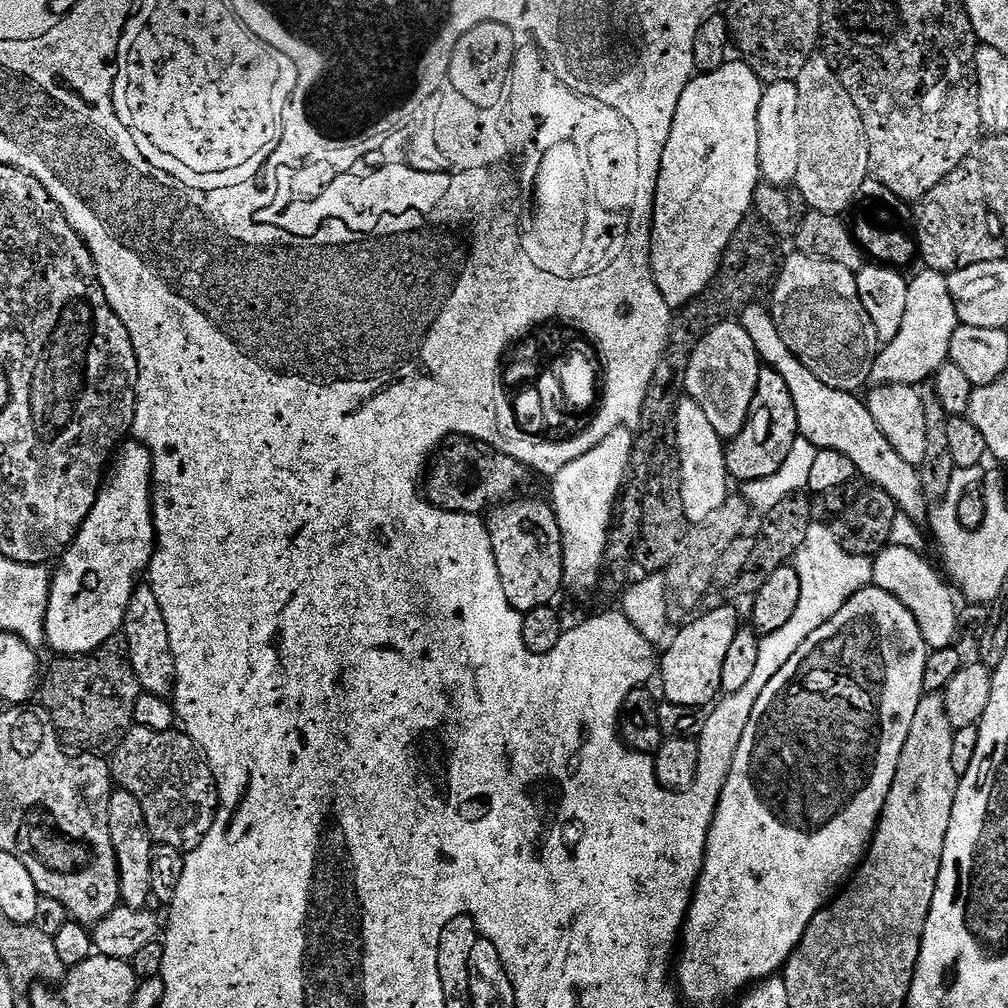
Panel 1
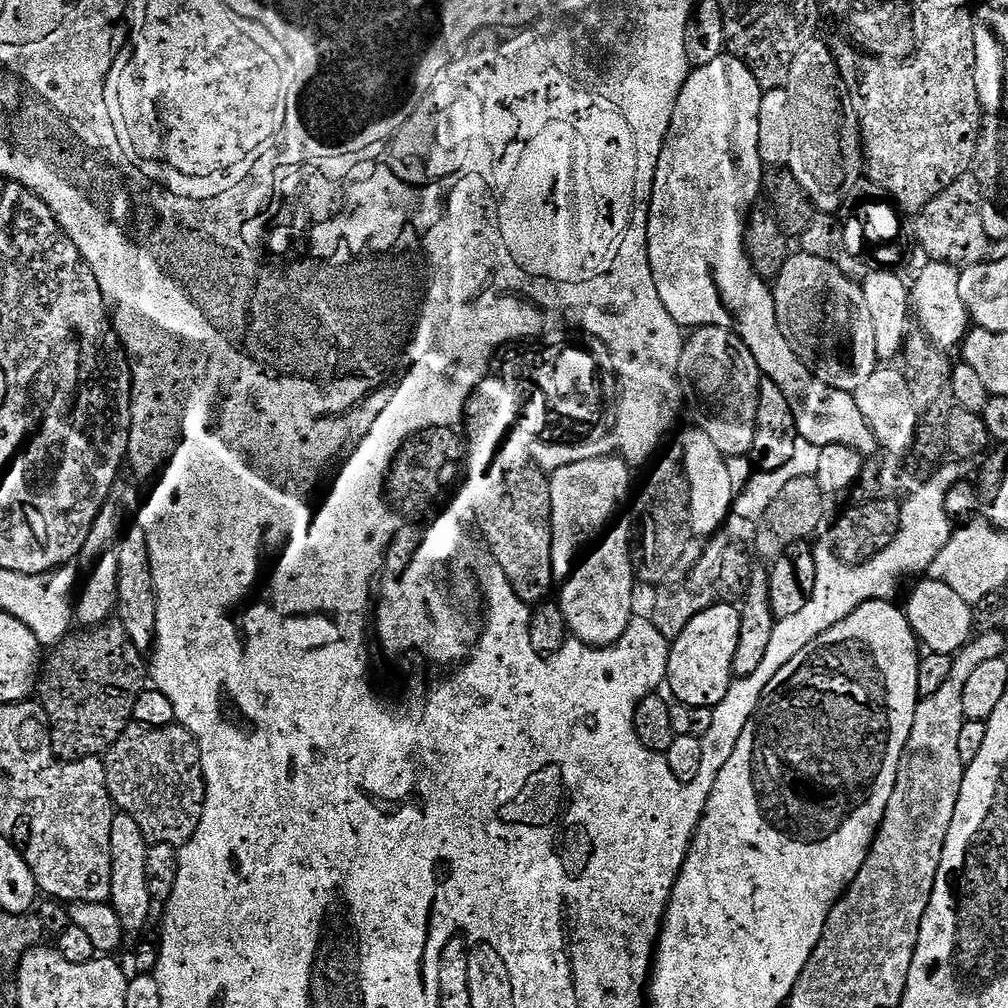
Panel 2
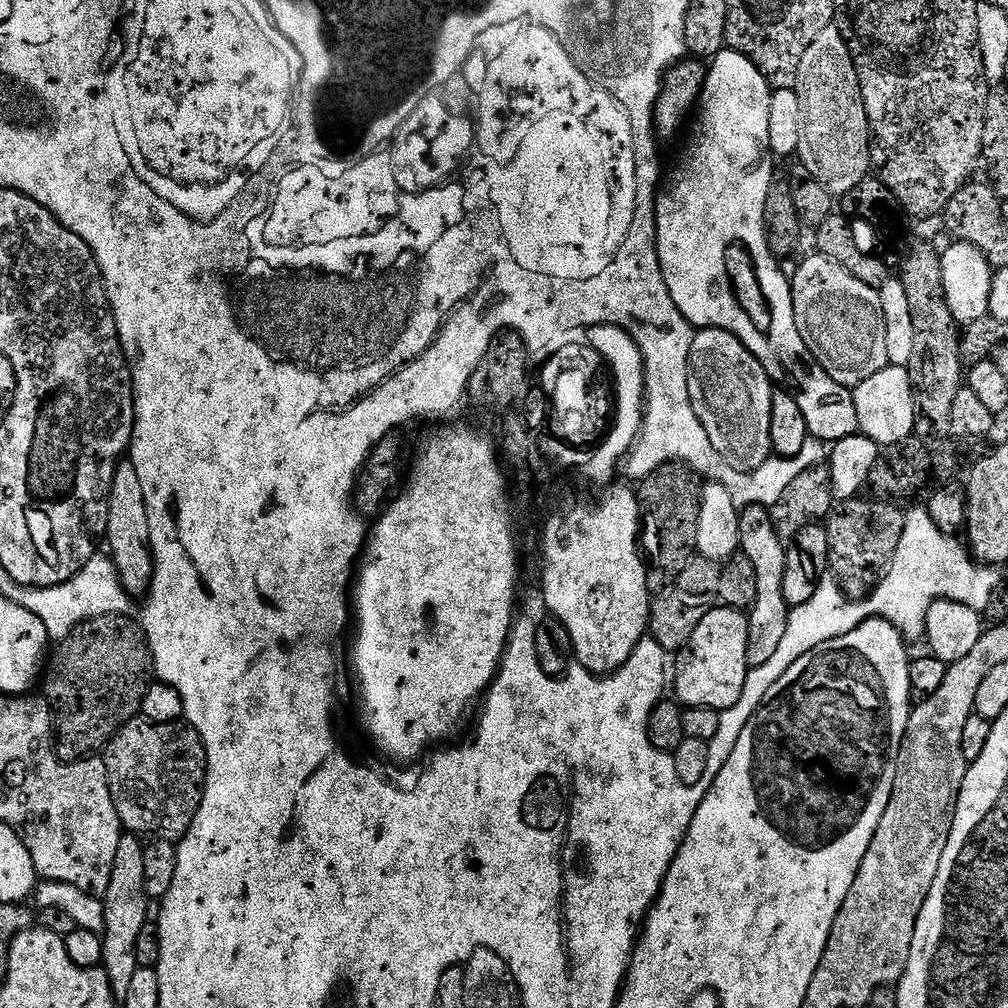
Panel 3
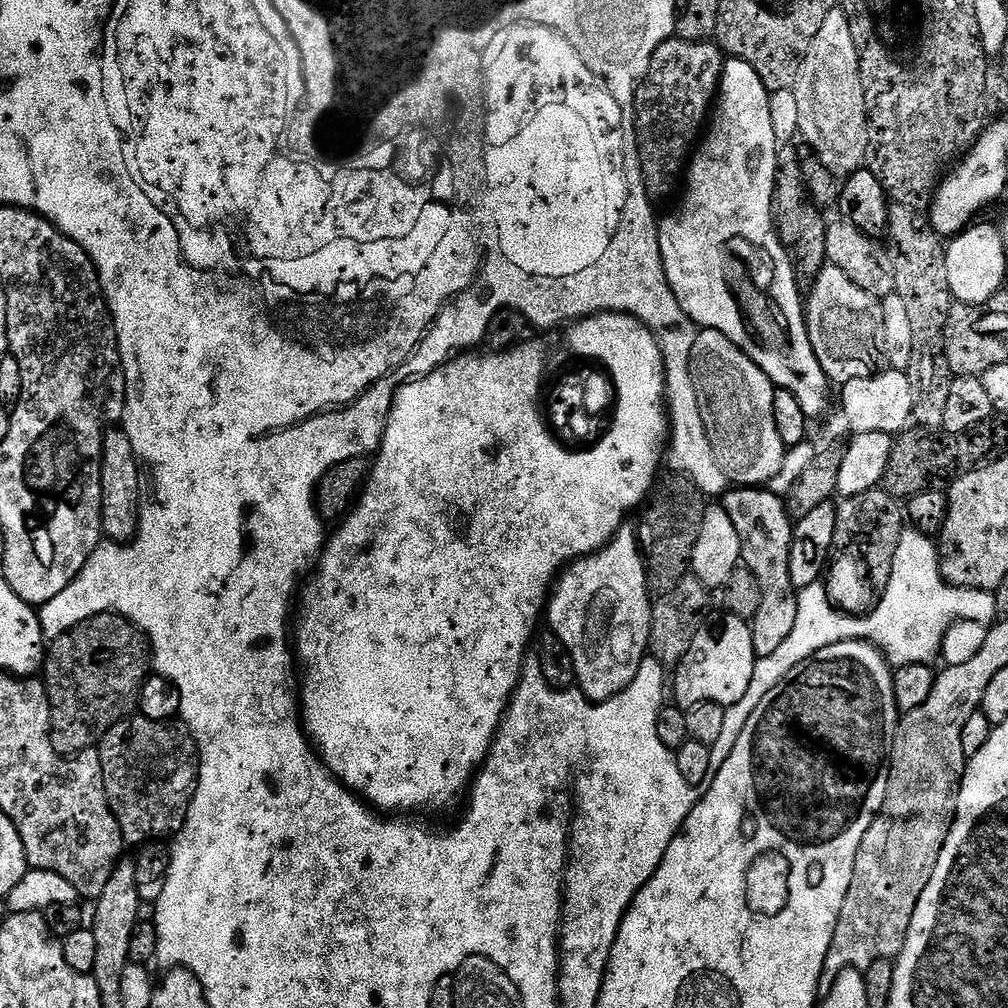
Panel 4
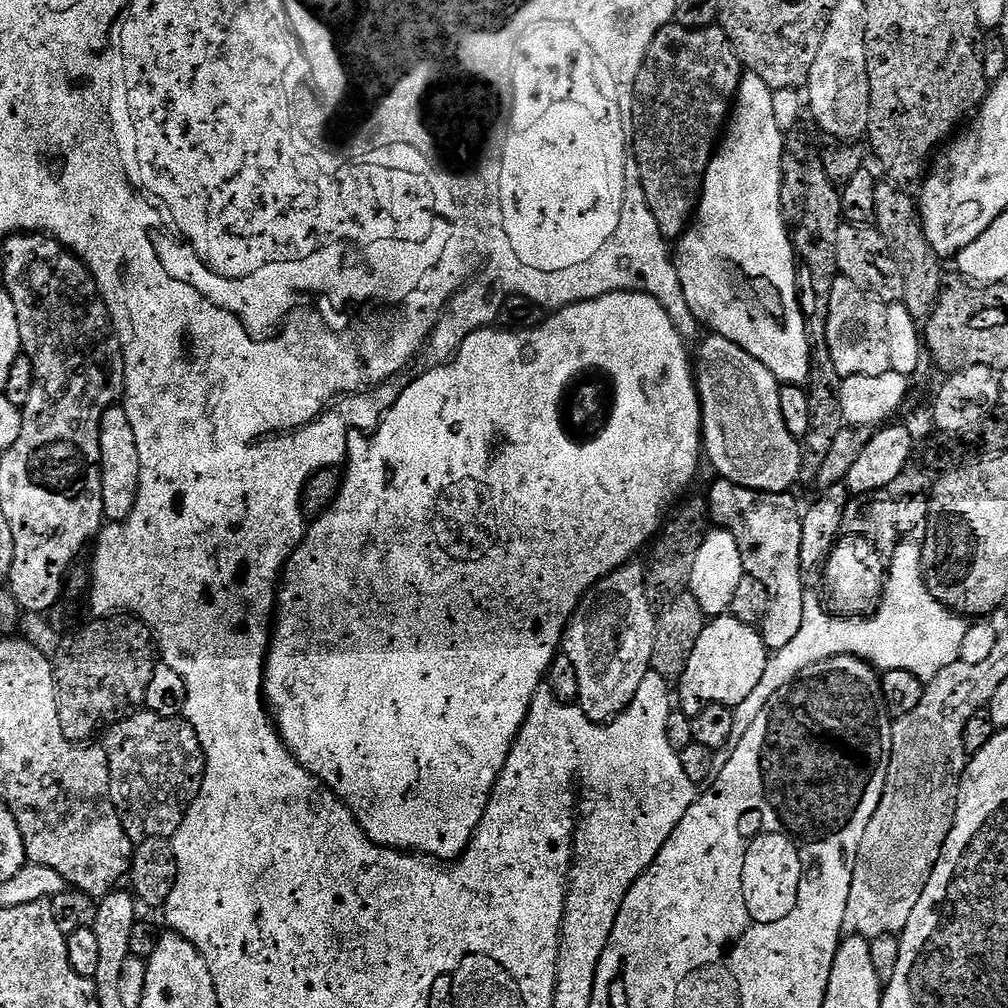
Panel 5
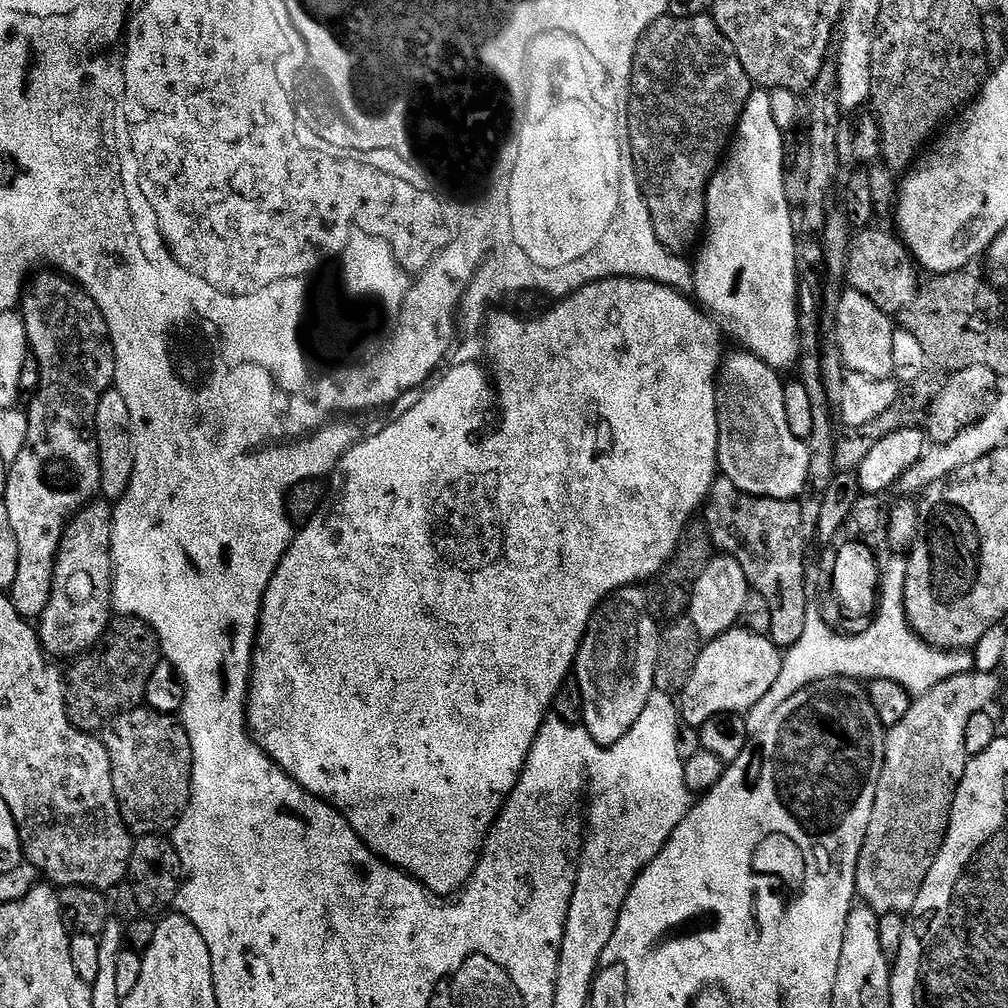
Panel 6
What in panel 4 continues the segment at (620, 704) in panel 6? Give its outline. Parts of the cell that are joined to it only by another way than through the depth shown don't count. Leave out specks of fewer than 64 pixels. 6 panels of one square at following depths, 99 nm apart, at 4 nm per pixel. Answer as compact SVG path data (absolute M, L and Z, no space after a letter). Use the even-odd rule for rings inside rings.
M621 528L616 537L599 552L569 564L555 581L546 605L547 627L564 644L564 651L572 660L575 683L579 691L593 704L600 704L626 690L626 686L634 682L638 666L642 666L644 657L650 652L648 639L654 600L648 591L648 569L640 541L637 533L633 529L631 532L630 528Z

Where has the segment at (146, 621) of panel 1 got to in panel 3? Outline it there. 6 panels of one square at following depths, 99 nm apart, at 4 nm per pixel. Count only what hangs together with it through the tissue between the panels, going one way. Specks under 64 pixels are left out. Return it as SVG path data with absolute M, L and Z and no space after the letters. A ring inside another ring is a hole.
M121 459L114 470L114 482L108 499L108 521L104 531L107 551L120 576L120 584L129 597L147 597L152 589L152 543L150 542L150 518L146 510L146 494L142 494L142 481L134 470L131 459Z

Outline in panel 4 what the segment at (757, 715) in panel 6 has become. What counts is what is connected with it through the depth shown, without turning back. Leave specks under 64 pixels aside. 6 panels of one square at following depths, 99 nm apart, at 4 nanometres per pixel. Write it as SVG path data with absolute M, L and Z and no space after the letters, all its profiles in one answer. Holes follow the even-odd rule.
M915 526L905 527L902 538L898 538L892 570L892 581L883 589L874 610L867 614L849 615L840 611L828 599L823 583L799 589L798 622L794 622L790 638L786 638L774 654L757 659L750 690L738 705L739 719L748 720L750 714L754 714L760 697L770 694L770 690L774 690L774 686L794 670L794 666L810 659L826 646L834 646L843 640L866 640L875 644L896 668L932 664L935 656L937 659L941 655L944 635L950 625L960 620L991 625L997 619L995 595L983 592L981 588L955 588L948 583L940 572L937 541Z

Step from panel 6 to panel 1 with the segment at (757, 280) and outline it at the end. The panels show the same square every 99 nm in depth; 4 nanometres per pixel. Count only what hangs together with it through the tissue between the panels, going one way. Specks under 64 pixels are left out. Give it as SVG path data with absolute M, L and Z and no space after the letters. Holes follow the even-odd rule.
M732 58L718 70L693 75L686 90L682 90L682 98L678 98L678 110L674 110L674 122L663 137L664 149L660 152L660 173L656 176L656 197L652 200L652 248L650 247L653 278L656 280L658 290L661 291L662 298L673 310L679 310L685 304L697 299L705 291L706 286L711 284L714 272L713 269L704 268L704 260L715 261L723 257L740 225L749 219L748 211L756 200L756 187L762 184L758 158L758 106L762 102L764 90L765 85L756 77L751 66L745 64L743 59ZM753 302L743 309L742 323L746 334L750 334L750 342L754 342L756 352L767 367L773 368L786 382L790 389L790 398L794 398L794 410L798 410L800 436L811 442L816 449L838 450L838 454L846 454L850 462L854 462L857 473L865 476L869 485L881 488L890 498L894 498L897 509L904 512L912 520L927 521L930 516L930 501L924 496L920 473L917 465L906 462L890 442L886 442L886 434L878 430L878 422L874 422L874 414L870 414L867 403L859 395L834 390L826 386L782 342L782 334L778 334L778 326L774 326L774 318L767 307L759 308Z

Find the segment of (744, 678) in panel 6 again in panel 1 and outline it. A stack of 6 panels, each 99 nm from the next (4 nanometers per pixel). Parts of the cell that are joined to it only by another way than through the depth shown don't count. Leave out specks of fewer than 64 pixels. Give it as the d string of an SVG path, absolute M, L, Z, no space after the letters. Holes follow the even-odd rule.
M732 606L710 608L703 614L705 616L697 615L693 624L685 623L685 628L676 637L671 637L672 645L659 657L658 681L664 687L663 699L669 704L707 709L708 703L716 695L721 695L722 665L726 662L726 653L730 651L742 620L736 617Z

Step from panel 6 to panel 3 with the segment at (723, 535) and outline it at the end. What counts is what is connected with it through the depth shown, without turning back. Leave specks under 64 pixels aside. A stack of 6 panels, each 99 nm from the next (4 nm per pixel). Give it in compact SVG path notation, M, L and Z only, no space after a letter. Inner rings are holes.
M754 504L740 512L739 551L754 566L758 574L758 598L753 602L748 618L748 667L762 666L778 651L786 635L788 613L786 598L782 594L782 578L786 574L786 544L772 521L772 513L763 504Z

